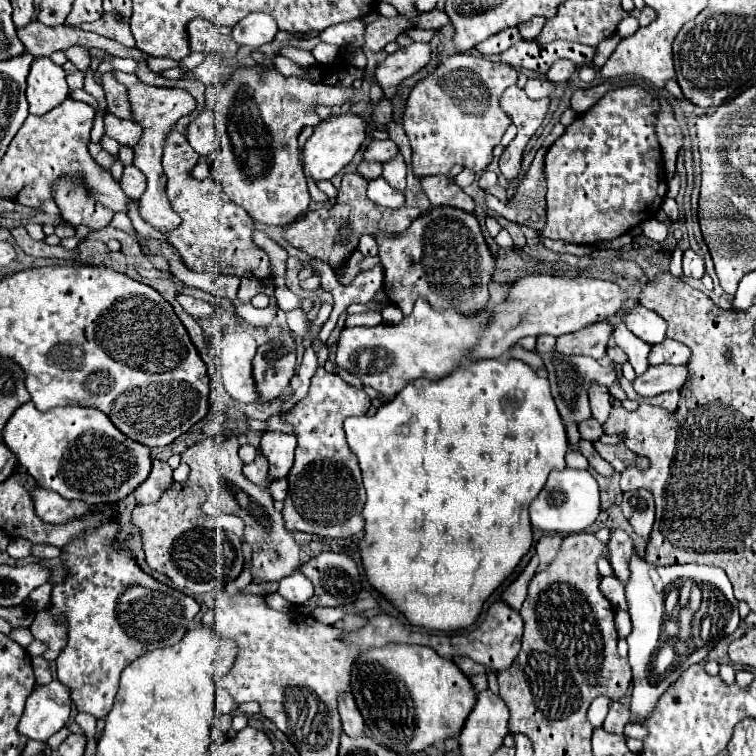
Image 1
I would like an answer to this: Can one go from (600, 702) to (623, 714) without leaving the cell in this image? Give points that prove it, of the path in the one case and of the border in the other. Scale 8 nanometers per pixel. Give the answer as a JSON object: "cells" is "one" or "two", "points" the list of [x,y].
{"cells":"two","points":[[602,728],[610,704],[612,702]]}

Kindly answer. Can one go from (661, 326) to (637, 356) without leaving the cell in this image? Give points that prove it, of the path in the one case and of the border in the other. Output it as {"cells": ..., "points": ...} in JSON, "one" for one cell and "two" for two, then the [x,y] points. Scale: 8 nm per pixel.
{"cells":"two","points":[[624,323],[627,329],[633,332],[633,335],[636,335],[641,341],[645,341],[645,343],[652,346]]}

